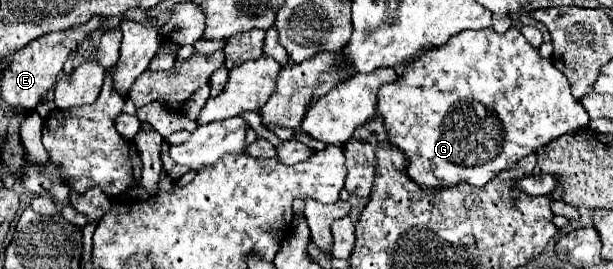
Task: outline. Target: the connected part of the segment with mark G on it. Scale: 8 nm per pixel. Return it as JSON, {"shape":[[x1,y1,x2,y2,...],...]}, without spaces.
{"shape":[[510,26,504,34,498,34,492,28,486,28,486,30,464,30,464,32,456,34,454,38,450,38,450,42,446,42,446,44,434,48,434,50,424,52,418,60,412,60,406,66,404,74,396,82,384,84,380,88,380,92,378,92,378,114,384,120,384,126,386,126,386,132,388,132,390,142,394,146,398,146,410,158,408,176,418,186,422,186,422,188,446,188,446,186,454,186,458,182,470,182,472,186,484,186,500,170,506,170,506,168,516,166,518,160,522,160,524,156,540,150,542,146,546,146,546,142,550,142,550,140,554,140,554,138,558,138,562,134,588,128,588,122,590,122,590,116,588,116,586,108,570,94,570,82,568,82,568,78,562,72,558,72,558,68,550,60,544,60,540,56,538,48,534,48,520,34,520,30,516,26]]}

